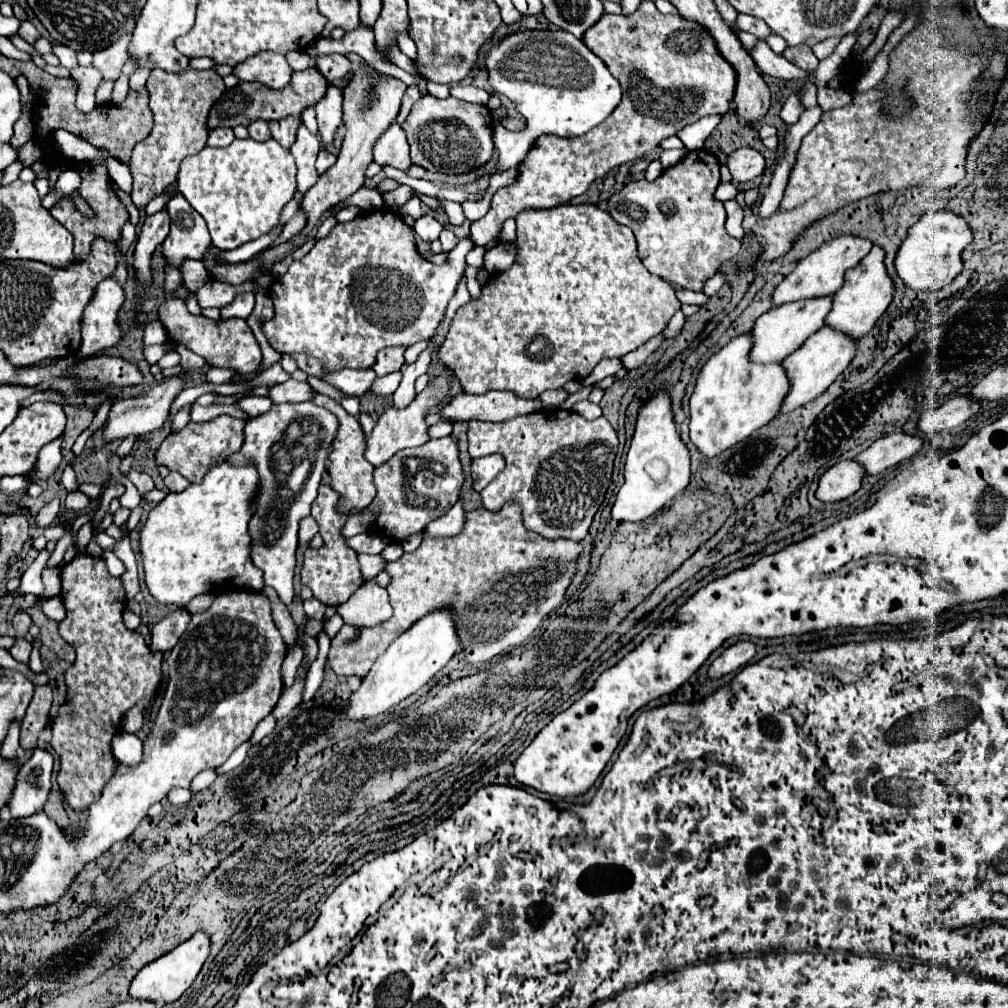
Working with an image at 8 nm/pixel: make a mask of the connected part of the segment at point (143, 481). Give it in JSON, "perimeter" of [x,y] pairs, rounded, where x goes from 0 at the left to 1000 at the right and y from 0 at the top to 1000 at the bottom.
{"perimeter":[[[130,464],[130,466],[128,466],[126,474],[134,480],[134,484],[136,484],[140,490],[142,490],[142,488],[148,488],[148,486],[152,486],[152,484],[154,484],[154,480],[152,480],[150,472],[148,472],[148,470],[144,470],[144,468],[138,468],[138,466],[134,466],[134,464]]]}

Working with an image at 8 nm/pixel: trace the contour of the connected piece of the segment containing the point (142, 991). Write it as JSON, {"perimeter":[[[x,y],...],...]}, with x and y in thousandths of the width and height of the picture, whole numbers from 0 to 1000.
{"perimeter":[[[195,925],[191,931],[184,933],[178,940],[170,942],[166,948],[156,950],[154,954],[146,956],[130,974],[130,990],[140,990],[140,992],[152,992],[156,996],[164,996],[164,994],[174,994],[176,990],[180,990],[180,986],[193,974],[195,966],[199,964],[205,948],[209,944],[209,933],[205,925]]]}

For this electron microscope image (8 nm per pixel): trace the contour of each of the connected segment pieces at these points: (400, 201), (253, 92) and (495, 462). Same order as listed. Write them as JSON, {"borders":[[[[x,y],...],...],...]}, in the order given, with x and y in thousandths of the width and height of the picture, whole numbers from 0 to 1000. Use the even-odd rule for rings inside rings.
{"borders":[[[[396,185],[396,187],[392,187],[390,190],[380,192],[380,196],[382,196],[386,202],[400,204],[400,202],[406,200],[408,196],[412,196],[412,190],[410,190],[410,187],[406,187],[406,185]]],[[[305,67],[301,71],[291,71],[289,81],[279,89],[271,89],[261,83],[239,81],[237,85],[225,89],[217,97],[217,101],[207,109],[207,129],[217,127],[217,125],[225,125],[225,127],[233,127],[237,123],[247,125],[247,121],[253,121],[253,119],[267,121],[267,119],[277,119],[277,117],[285,117],[285,115],[297,115],[303,107],[313,105],[322,95],[324,85],[326,85],[324,79],[313,67]]],[[[495,450],[471,454],[467,458],[467,470],[469,470],[469,484],[477,488],[497,466],[501,464],[501,456]]]]}

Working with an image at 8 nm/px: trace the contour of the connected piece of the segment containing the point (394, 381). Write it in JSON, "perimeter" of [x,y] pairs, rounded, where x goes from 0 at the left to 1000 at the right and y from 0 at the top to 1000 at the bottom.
{"perimeter":[[[390,369],[390,371],[384,371],[380,375],[372,375],[372,379],[368,381],[366,387],[374,393],[386,393],[394,387],[396,379],[398,379],[398,369]]]}

